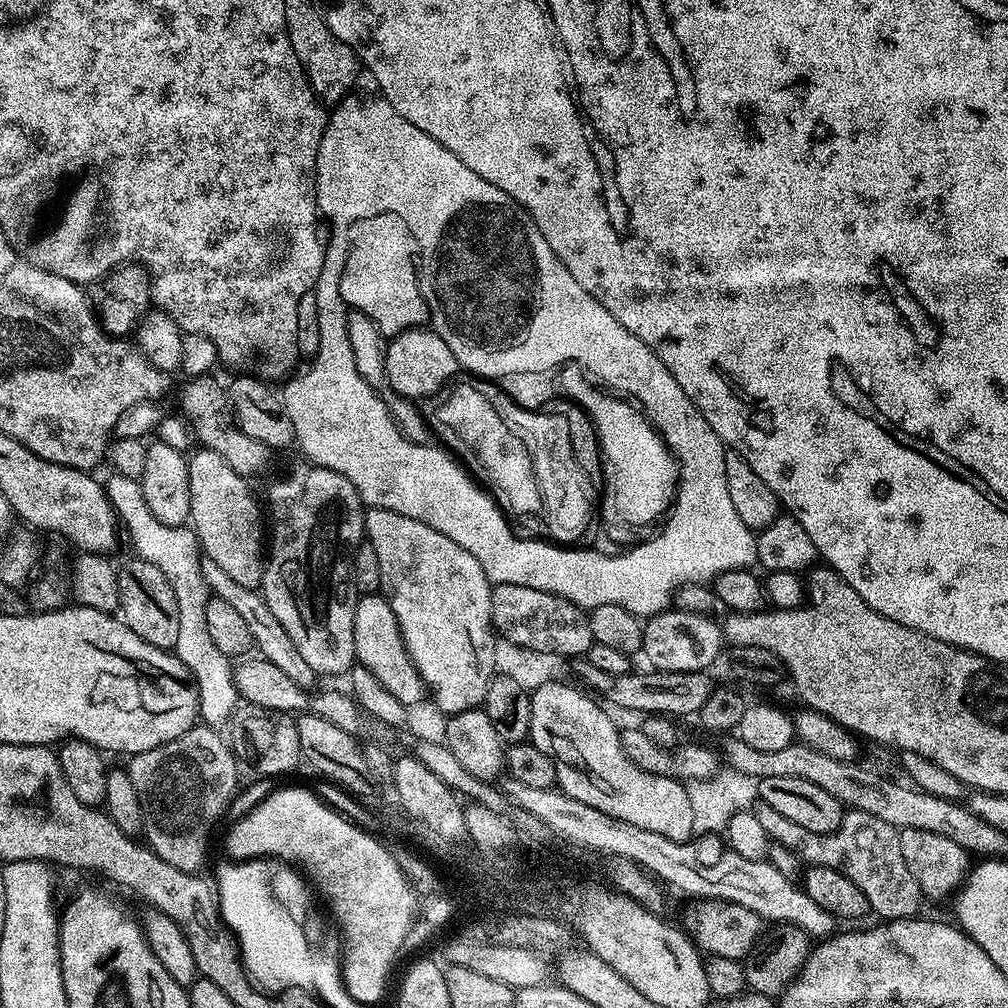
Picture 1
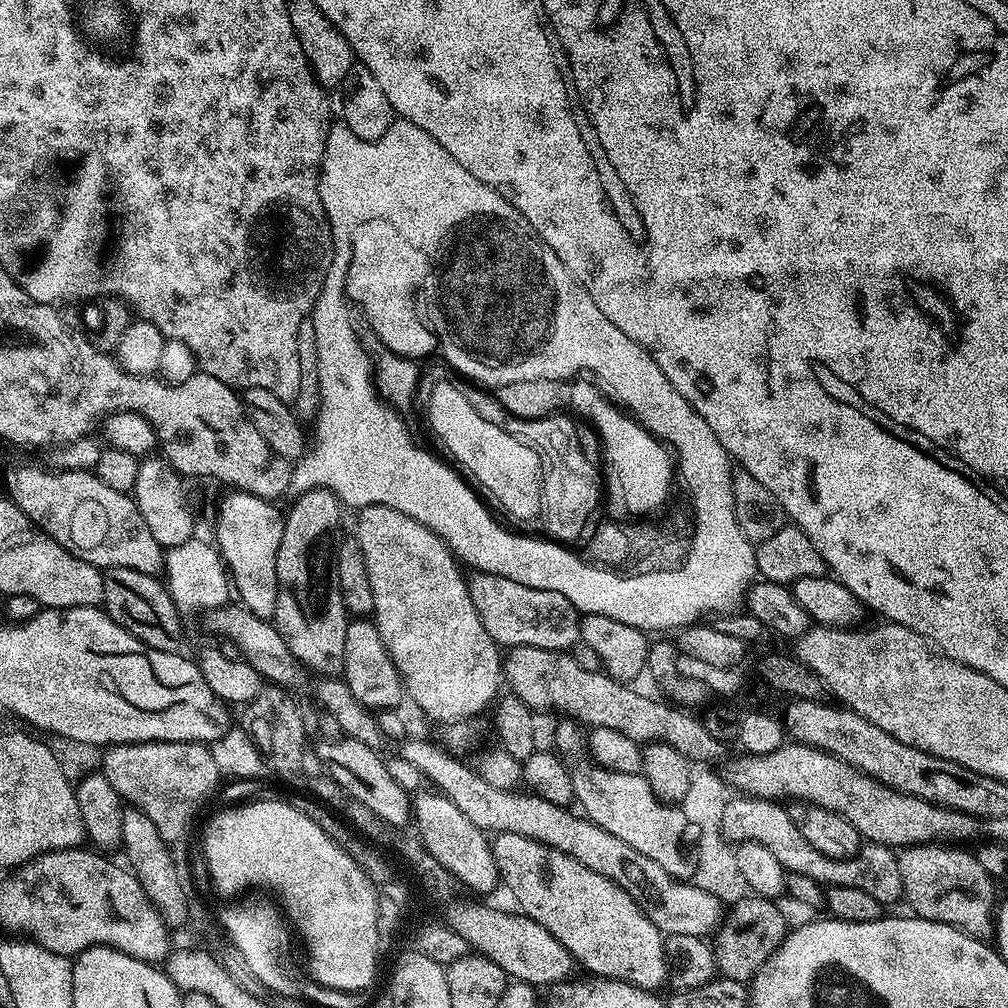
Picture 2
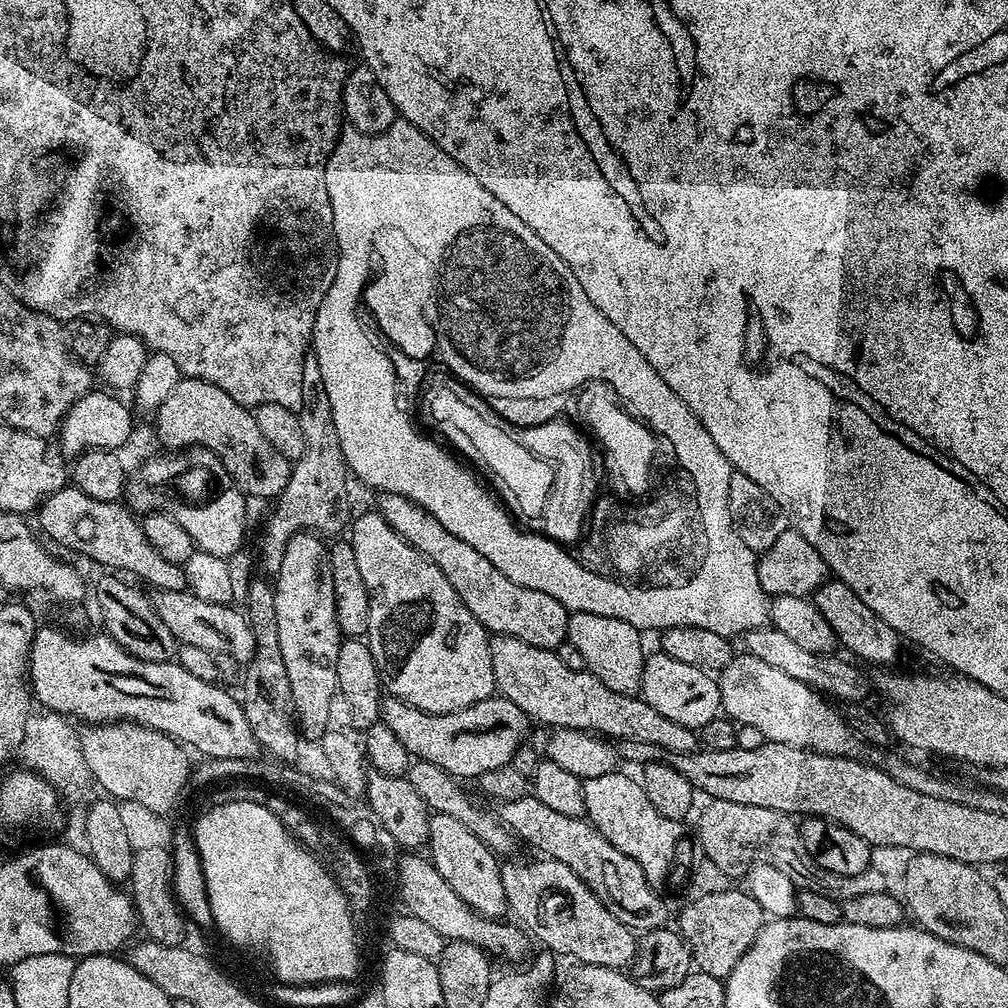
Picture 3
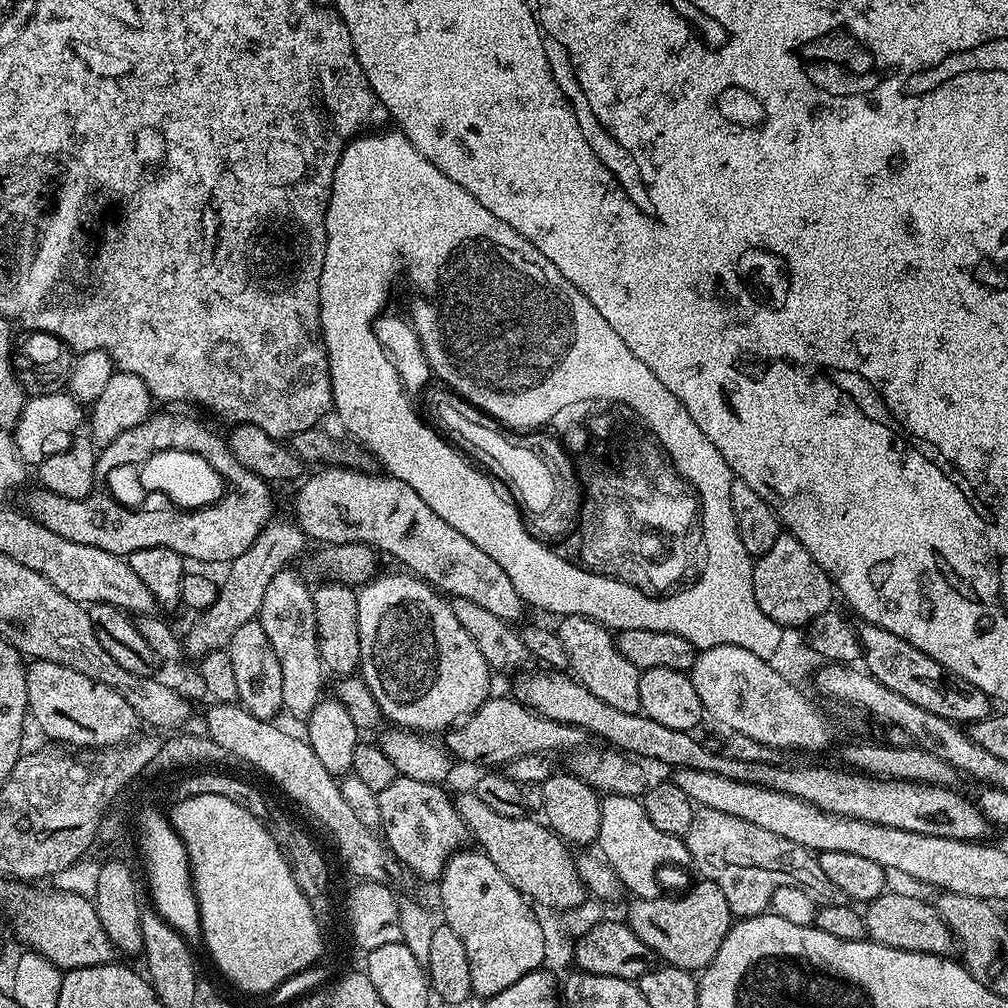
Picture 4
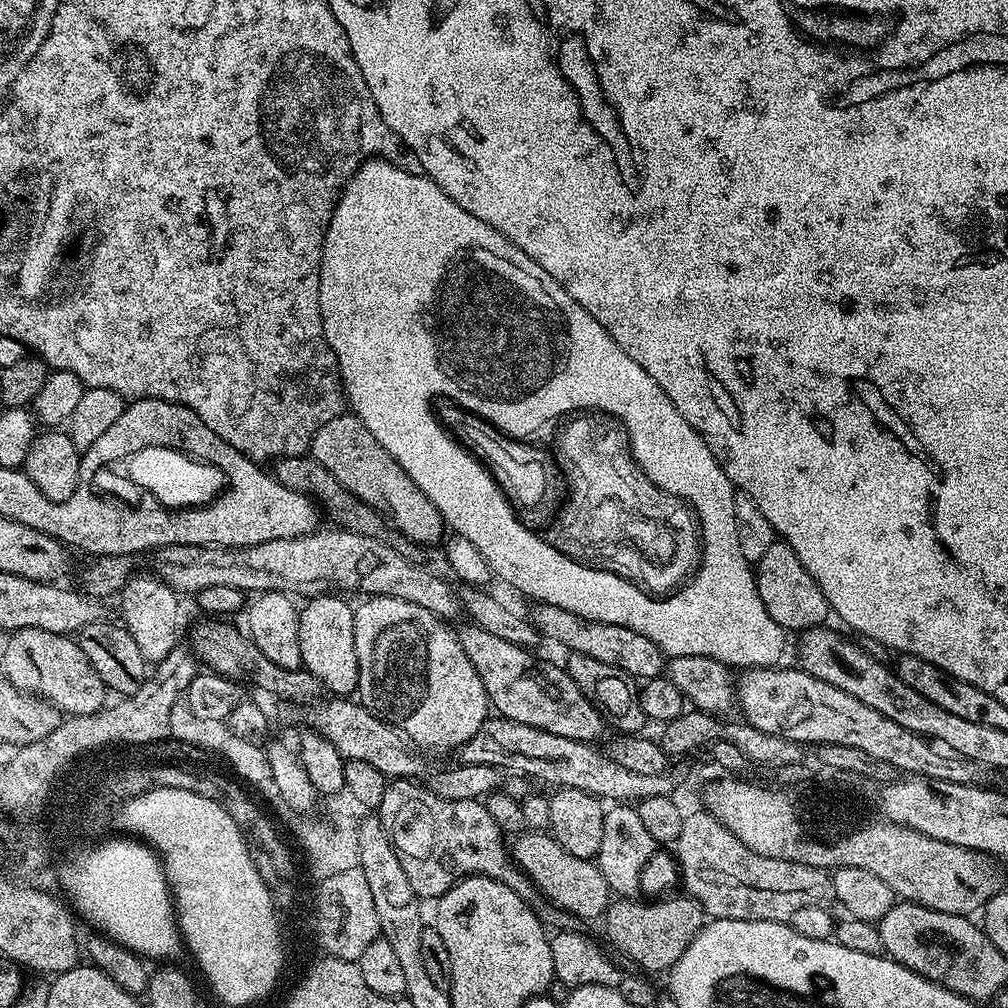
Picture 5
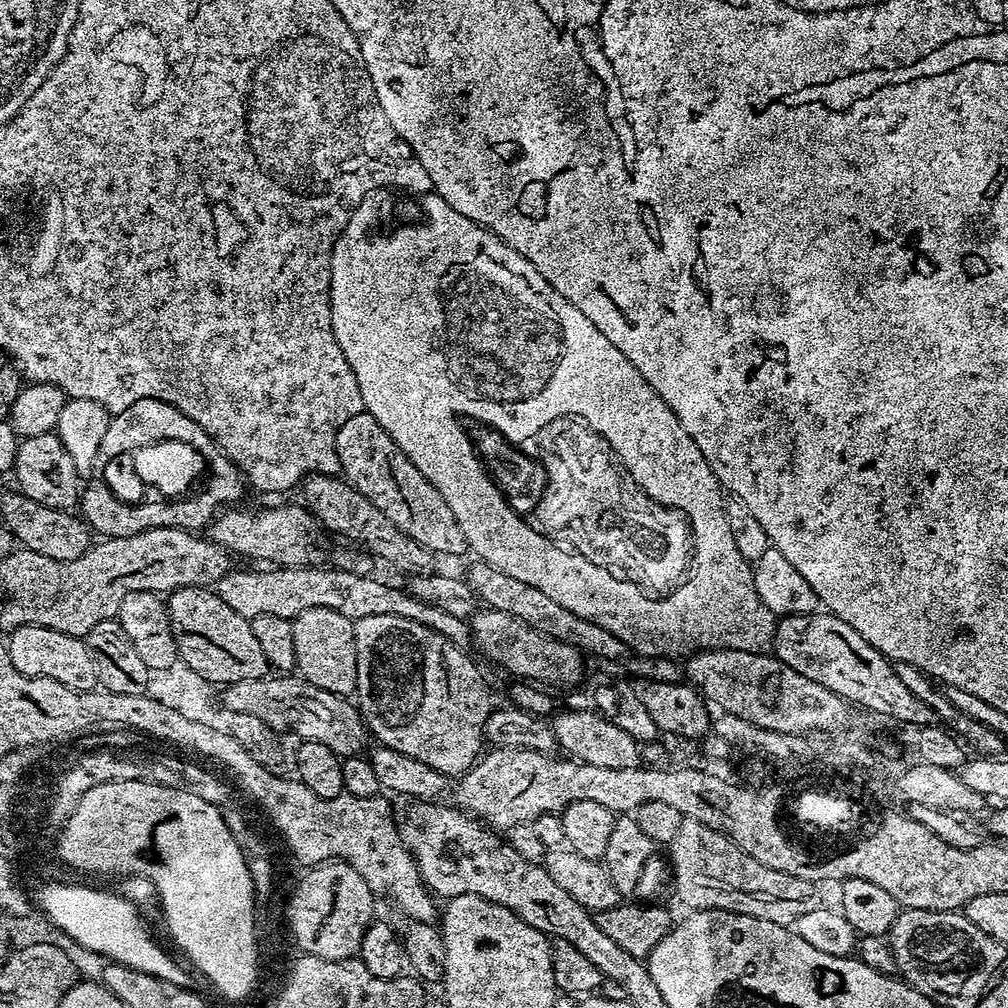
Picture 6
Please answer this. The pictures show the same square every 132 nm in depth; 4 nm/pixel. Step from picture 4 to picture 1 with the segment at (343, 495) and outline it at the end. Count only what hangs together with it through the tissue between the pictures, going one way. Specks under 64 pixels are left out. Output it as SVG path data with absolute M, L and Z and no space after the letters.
M497 584L492 589L492 626L503 639L518 646L529 647L530 650L538 650L546 654L558 654L565 658L584 658L592 649L593 638L588 621L588 612L579 608L574 602L570 602L561 596L555 596L552 592L534 590L530 586L514 586L513 584Z

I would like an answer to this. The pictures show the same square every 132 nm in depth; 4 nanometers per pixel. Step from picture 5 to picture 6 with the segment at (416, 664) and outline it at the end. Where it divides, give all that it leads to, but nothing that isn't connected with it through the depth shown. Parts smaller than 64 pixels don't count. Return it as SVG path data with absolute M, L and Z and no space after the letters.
M378 614L355 621L355 626L358 682L354 703L369 733L377 736L383 747L408 754L426 766L434 766L434 770L449 778L467 772L481 755L480 743L483 745L486 740L488 714L494 708L484 676L476 669L475 662L464 653L463 647L410 618Z

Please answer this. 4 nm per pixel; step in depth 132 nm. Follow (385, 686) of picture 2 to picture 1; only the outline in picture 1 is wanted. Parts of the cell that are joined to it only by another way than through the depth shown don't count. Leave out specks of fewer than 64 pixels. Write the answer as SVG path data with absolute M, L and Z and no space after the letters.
M364 594L356 601L354 610L354 650L356 663L366 666L398 702L406 706L422 703L426 700L426 685L415 661L404 644L403 634L400 632L398 618L390 606L388 597L383 594Z

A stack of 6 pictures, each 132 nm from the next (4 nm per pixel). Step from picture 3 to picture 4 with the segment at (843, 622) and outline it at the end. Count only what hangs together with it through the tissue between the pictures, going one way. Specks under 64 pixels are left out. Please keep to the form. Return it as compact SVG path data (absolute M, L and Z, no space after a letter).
M861 623L858 628L863 648L863 667L882 686L894 690L894 694L902 694L902 698L914 702L914 706L922 706L922 710L930 710L930 714L938 714L938 718L946 718L954 724L971 726L982 722L993 715L994 701L978 686L970 686L966 678L958 678L946 666L934 662L930 654L922 654L906 638L898 638L898 634L890 634L890 630L882 630L873 624Z

